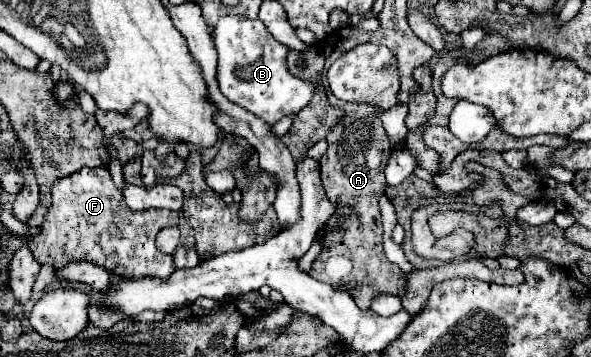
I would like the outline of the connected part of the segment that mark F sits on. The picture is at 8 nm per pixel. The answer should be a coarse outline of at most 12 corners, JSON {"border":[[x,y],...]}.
{"border":[[107,168],[55,182],[29,248],[121,278],[167,278],[171,210],[129,210]]}

